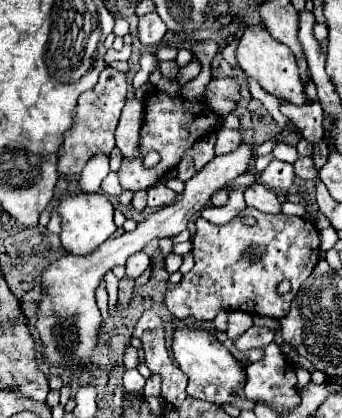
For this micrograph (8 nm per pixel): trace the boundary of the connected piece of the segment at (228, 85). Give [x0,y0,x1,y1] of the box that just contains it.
[205,77,241,117]

